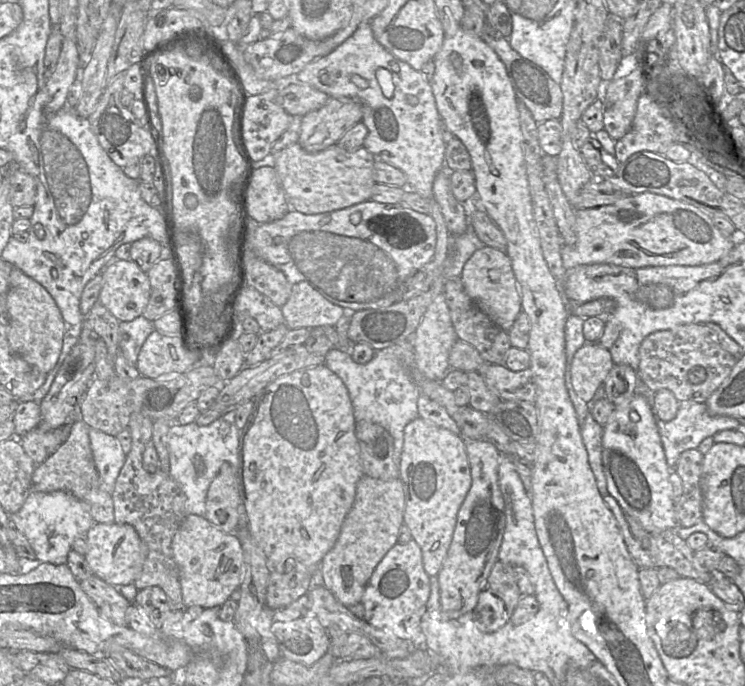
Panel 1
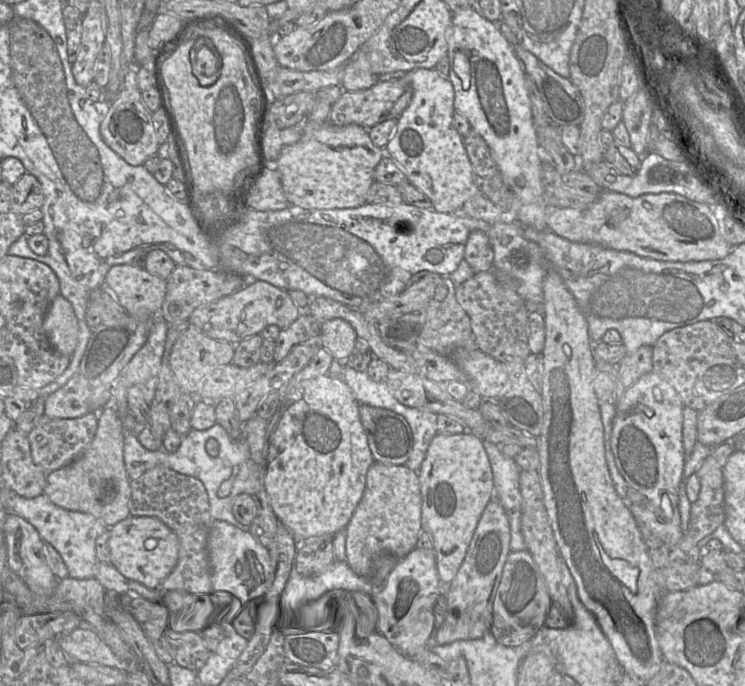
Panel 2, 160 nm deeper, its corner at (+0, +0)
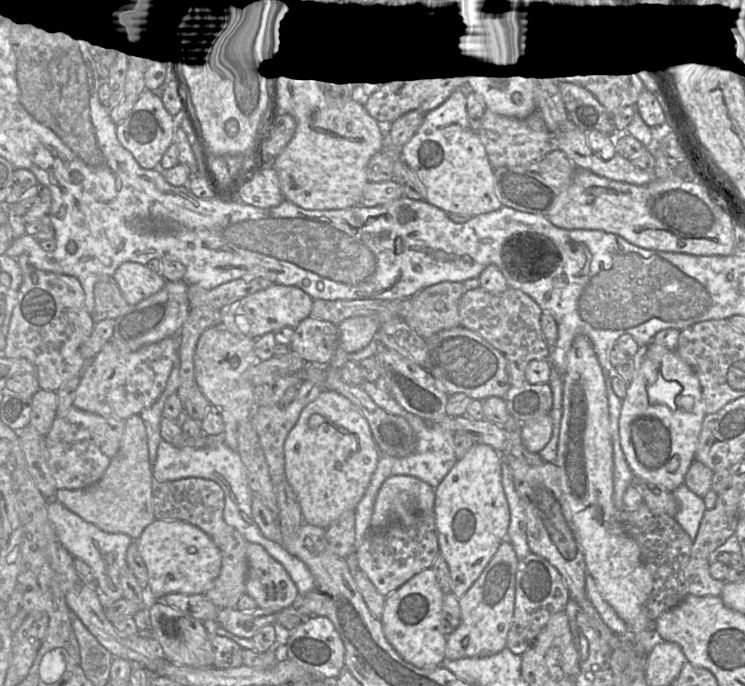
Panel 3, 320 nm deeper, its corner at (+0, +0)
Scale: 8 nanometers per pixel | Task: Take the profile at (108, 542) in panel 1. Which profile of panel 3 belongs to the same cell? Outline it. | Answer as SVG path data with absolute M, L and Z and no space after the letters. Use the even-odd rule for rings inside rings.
M155 520L134 543L147 567L150 603L172 593L203 595L221 570L221 553L213 540L200 528L184 521Z

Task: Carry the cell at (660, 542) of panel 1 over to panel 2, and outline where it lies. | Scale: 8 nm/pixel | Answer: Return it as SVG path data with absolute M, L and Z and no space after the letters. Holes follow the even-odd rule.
M662 494L659 506L636 505L626 499L626 506L633 515L643 537L658 537L669 548L682 539L680 529L679 498L677 494Z

